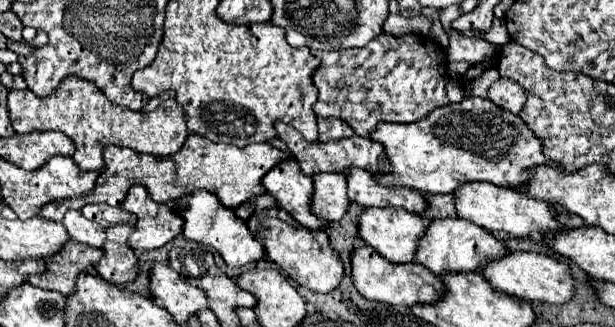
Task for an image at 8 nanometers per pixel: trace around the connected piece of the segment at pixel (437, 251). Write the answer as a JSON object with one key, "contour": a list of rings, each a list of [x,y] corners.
{"contour":[[[433,220],[427,228],[425,236],[419,242],[415,262],[429,268],[433,274],[441,276],[443,272],[475,272],[483,270],[485,262],[499,260],[507,254],[507,246],[497,240],[485,228],[469,222],[469,220]]]}

